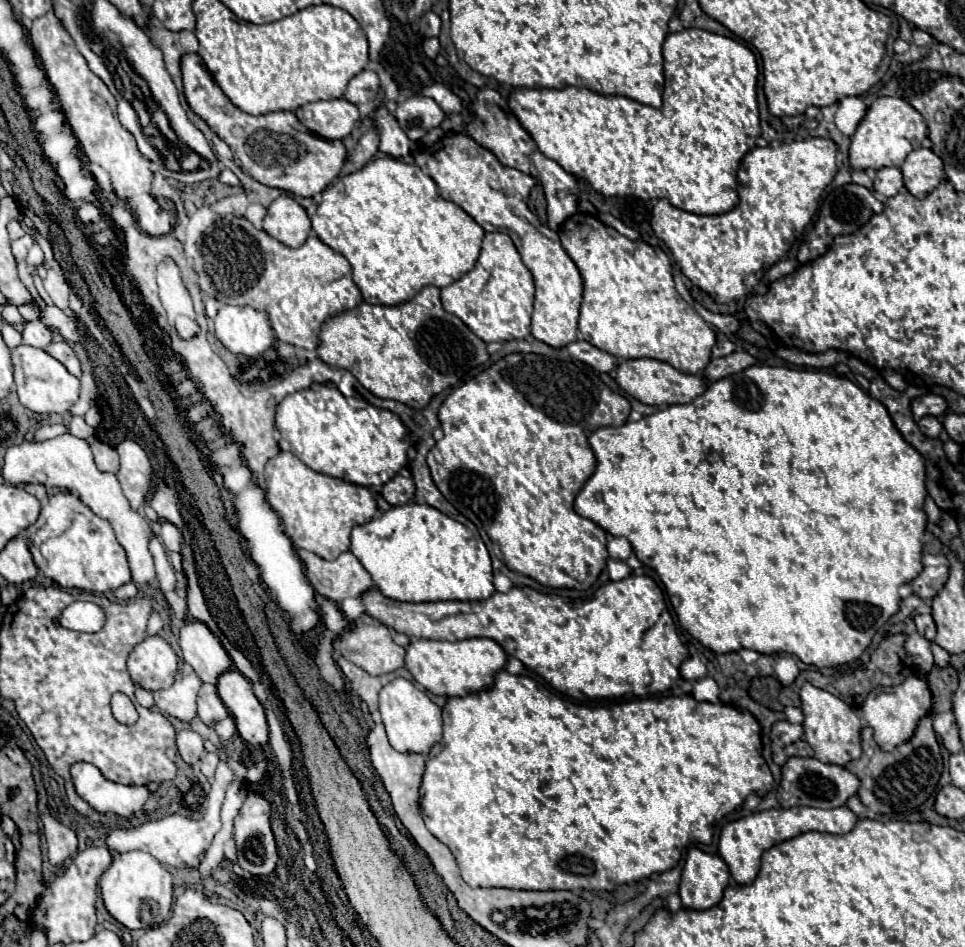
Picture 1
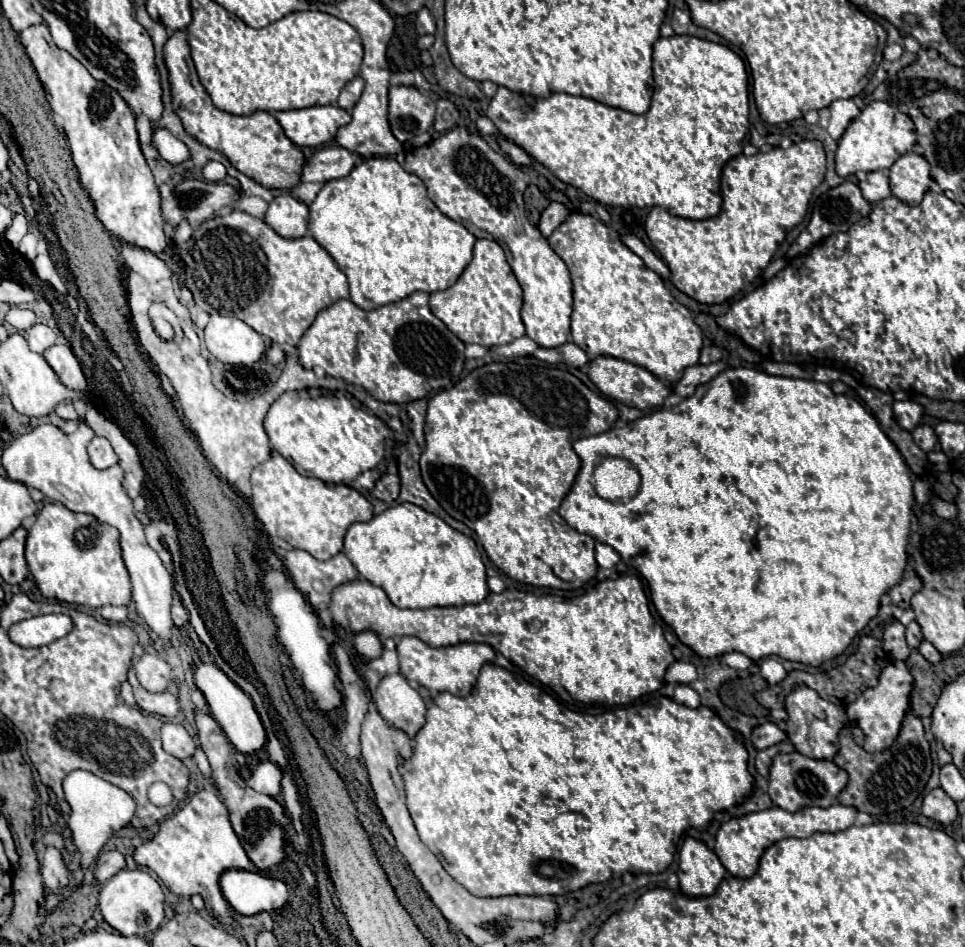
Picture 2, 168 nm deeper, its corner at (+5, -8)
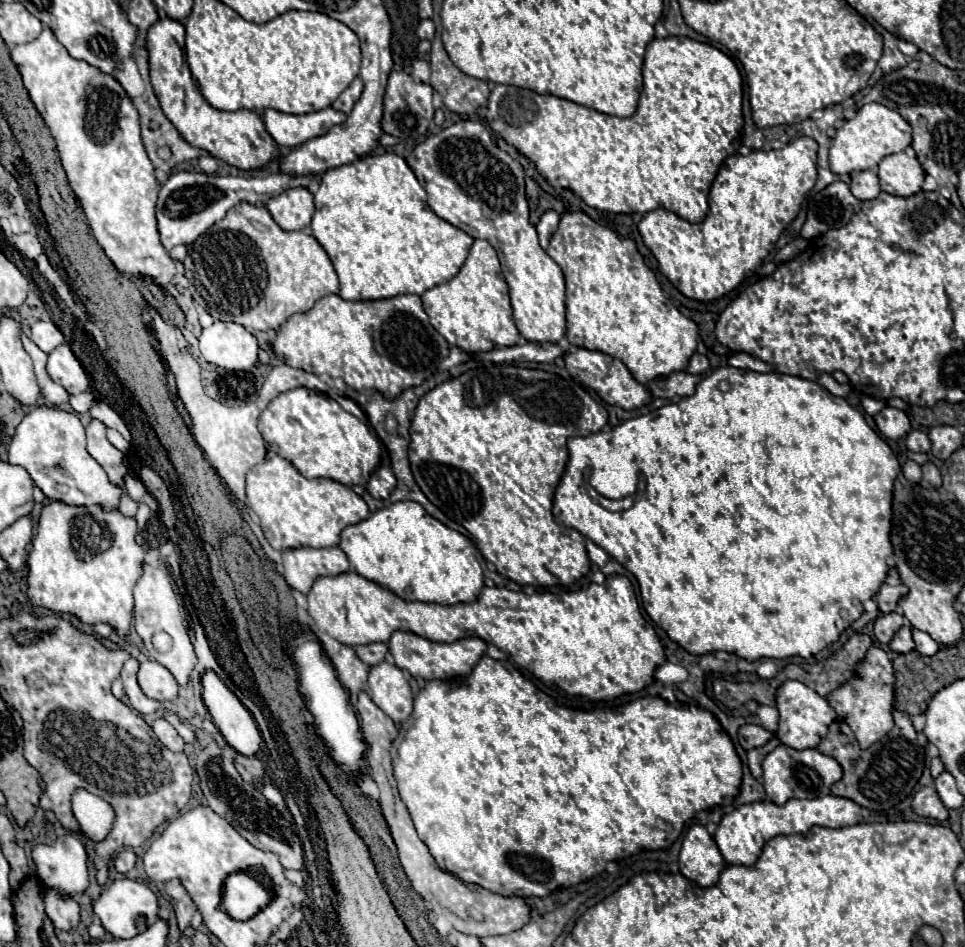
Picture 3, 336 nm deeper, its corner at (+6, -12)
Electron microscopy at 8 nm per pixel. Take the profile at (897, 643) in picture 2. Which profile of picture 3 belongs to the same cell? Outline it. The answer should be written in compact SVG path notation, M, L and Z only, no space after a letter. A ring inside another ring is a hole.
M886 613L886 615L880 615L876 621L874 621L874 635L880 643L888 643L892 639L892 635L904 625L904 617L898 615L898 613Z

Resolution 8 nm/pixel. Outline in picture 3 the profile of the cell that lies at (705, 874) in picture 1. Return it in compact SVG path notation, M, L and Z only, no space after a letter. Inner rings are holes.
M690 825L682 851L680 851L680 871L690 881L700 887L710 887L718 883L720 871L724 869L724 857L714 841L714 837L706 831L704 825Z

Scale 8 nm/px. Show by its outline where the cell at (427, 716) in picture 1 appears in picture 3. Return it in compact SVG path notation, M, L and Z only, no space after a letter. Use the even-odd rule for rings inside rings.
M380 661L378 665L370 667L368 673L368 687L372 701L396 723L406 721L412 713L412 691L410 685L396 665L388 661Z

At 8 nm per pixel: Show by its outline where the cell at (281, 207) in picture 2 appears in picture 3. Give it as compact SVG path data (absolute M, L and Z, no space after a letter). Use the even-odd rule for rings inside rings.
M290 187L284 193L268 199L268 211L274 221L286 231L302 231L314 215L314 195L306 187Z

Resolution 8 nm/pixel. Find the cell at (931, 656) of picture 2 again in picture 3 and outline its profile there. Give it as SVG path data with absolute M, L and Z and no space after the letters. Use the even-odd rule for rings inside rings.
M912 629L912 639L914 639L914 649L918 651L918 653L924 653L924 655L932 655L932 653L936 653L938 649L940 649L940 645L928 635L928 633L924 633L924 631L918 631L918 629Z

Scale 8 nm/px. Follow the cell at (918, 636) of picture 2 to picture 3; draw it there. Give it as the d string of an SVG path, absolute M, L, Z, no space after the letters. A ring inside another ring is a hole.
M902 627L894 633L894 637L890 639L888 647L896 653L908 653L914 649L914 641L912 641L912 635L910 635L910 627Z

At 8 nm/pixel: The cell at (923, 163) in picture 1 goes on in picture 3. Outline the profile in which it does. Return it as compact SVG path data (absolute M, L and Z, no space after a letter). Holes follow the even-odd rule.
M904 151L892 153L878 163L878 181L882 191L910 197L912 193L918 193L922 189L924 169L916 161L916 157L908 157Z

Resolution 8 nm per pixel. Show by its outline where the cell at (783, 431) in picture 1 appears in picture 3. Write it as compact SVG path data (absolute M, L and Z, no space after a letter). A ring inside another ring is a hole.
M720 367L720 369L714 369L710 375L706 375L706 377L696 385L694 395L682 397L678 403L668 403L668 405L664 405L664 407L660 407L660 409L656 409L656 411L652 411L652 413L648 413L648 415L640 415L640 417L628 419L628 421L624 421L622 425L612 427L612 429L608 429L608 431L598 431L598 433L590 433L590 435L586 435L586 437L572 437L572 439L568 439L568 463L566 463L566 469L564 469L564 473L562 473L562 477L560 477L560 483L558 483L556 491L554 491L554 507L552 507L552 513L554 513L554 517L556 517L558 523L564 523L566 527L572 527L572 529L580 531L586 539L590 539L590 541L594 541L598 547L602 547L610 557L614 557L620 565L624 565L624 567L636 577L638 587L640 587L640 595L642 595L642 605L644 605L646 613L652 617L652 621L654 621L656 625L660 625L660 627L668 633L668 637L670 637L672 641L676 641L676 643L678 643L680 647L684 647L688 653L692 653L692 655L704 655L704 653L710 653L710 651L726 651L726 653L734 653L734 655L738 655L740 659L746 659L746 661L758 661L758 659L764 659L764 657L770 657L770 659L786 659L786 657L794 657L794 655L806 659L806 657L810 657L810 655L816 655L816 653L822 651L824 647L828 647L832 641L836 641L836 639L840 637L840 633L842 633L844 629L848 629L848 625L854 623L854 621L862 615L862 611L864 611L862 603L868 601L868 599L872 599L872 597L878 593L880 585L884 583L884 577L886 577L886 573L888 573L888 563L886 563L886 561L888 561L888 557L892 555L892 543L890 543L892 485L894 485L894 479L896 479L898 471L900 471L900 463L898 463L898 459L894 457L892 449L886 445L886 441L884 441L880 435L876 435L876 433L868 427L868 423L866 423L866 419L862 417L862 413L856 411L844 397L836 397L836 395L832 395L830 391L826 391L822 385L818 385L818 383L814 383L814 381L808 381L808 379L802 379L802 377L794 377L794 375L756 373L756 371L750 371L750 369ZM586 467L592 471L592 475L590 475L590 479L588 479L590 485L592 485L594 489L598 489L606 499L622 499L622 497L634 495L640 475L644 475L644 479L646 479L646 491L644 491L644 495L636 501L636 505L632 505L632 507L626 509L626 511L612 513L612 511L608 511L608 509L600 509L600 505L594 503L594 501L590 501L588 493L584 491L582 473L584 473Z

